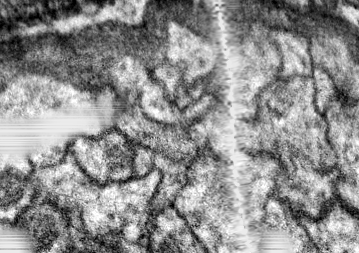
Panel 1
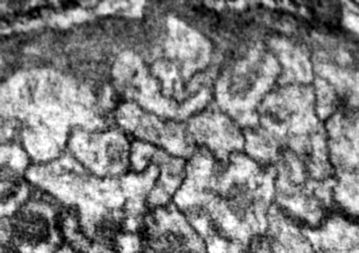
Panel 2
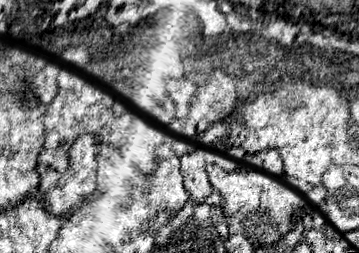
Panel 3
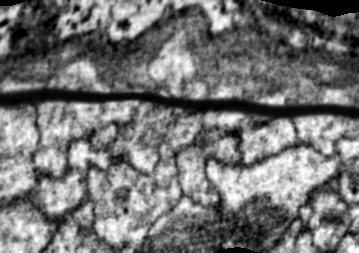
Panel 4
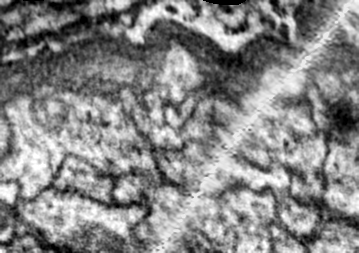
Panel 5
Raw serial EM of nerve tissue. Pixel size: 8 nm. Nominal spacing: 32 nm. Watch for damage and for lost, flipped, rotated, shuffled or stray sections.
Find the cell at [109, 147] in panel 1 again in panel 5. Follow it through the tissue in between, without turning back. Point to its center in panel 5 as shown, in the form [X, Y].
[77, 175]

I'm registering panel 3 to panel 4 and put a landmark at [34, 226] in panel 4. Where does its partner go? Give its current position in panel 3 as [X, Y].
[41, 223]

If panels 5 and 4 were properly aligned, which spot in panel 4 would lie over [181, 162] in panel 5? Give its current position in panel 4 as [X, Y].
[176, 129]

